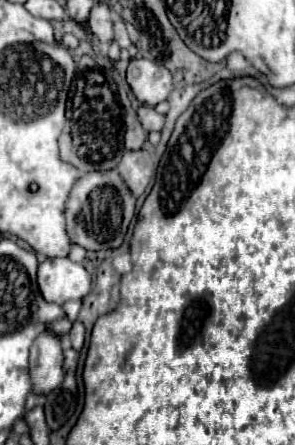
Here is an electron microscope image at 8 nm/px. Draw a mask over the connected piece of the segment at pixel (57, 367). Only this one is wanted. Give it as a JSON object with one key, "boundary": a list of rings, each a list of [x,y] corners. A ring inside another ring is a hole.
{"boundary":[[[51,332],[39,336],[31,346],[29,376],[35,394],[49,394],[63,382],[61,338]]]}

